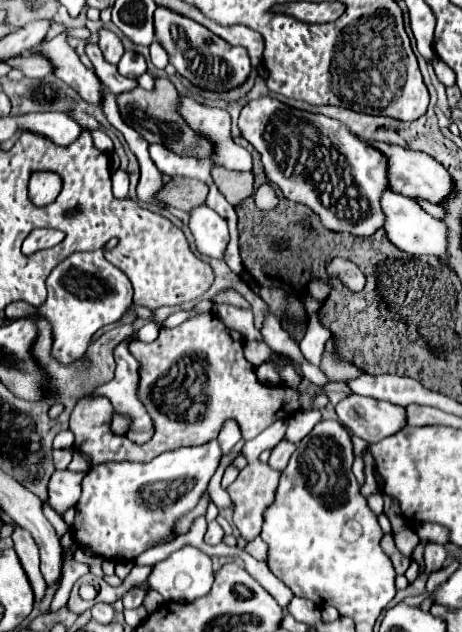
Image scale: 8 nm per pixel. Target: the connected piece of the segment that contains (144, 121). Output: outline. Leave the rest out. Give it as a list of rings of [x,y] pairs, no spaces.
[[[168,78],[156,80],[156,88],[146,92],[144,88],[134,88],[132,92],[124,92],[118,96],[118,108],[122,118],[138,130],[150,144],[164,144],[164,148],[180,154],[180,156],[212,156],[212,144],[204,140],[198,132],[192,132],[180,112],[176,112],[176,104],[180,104],[180,96],[176,94],[174,84]]]

